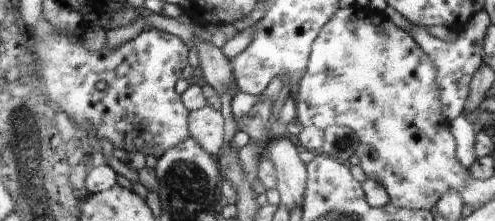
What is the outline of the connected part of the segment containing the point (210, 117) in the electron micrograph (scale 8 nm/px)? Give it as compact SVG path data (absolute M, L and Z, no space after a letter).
M205 105L203 108L190 111L188 114L188 128L191 138L199 142L207 154L215 156L223 146L223 116L221 111Z

